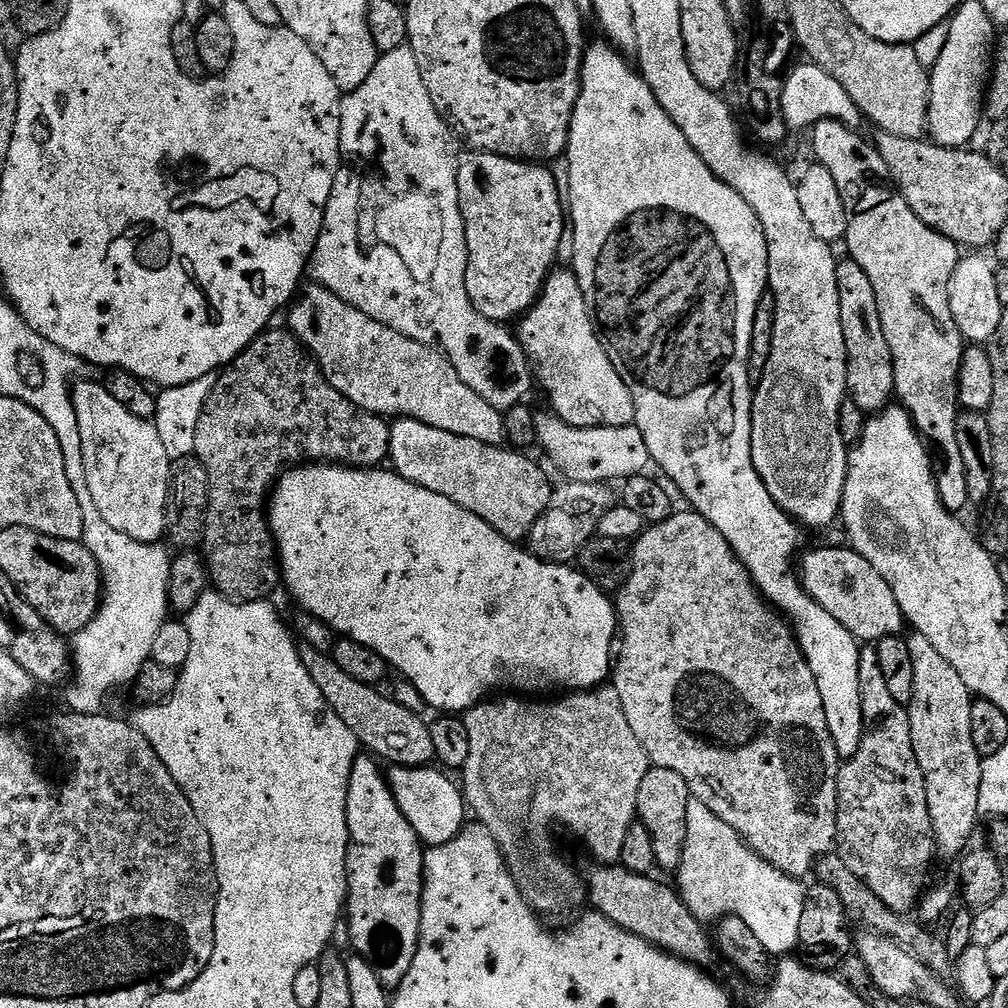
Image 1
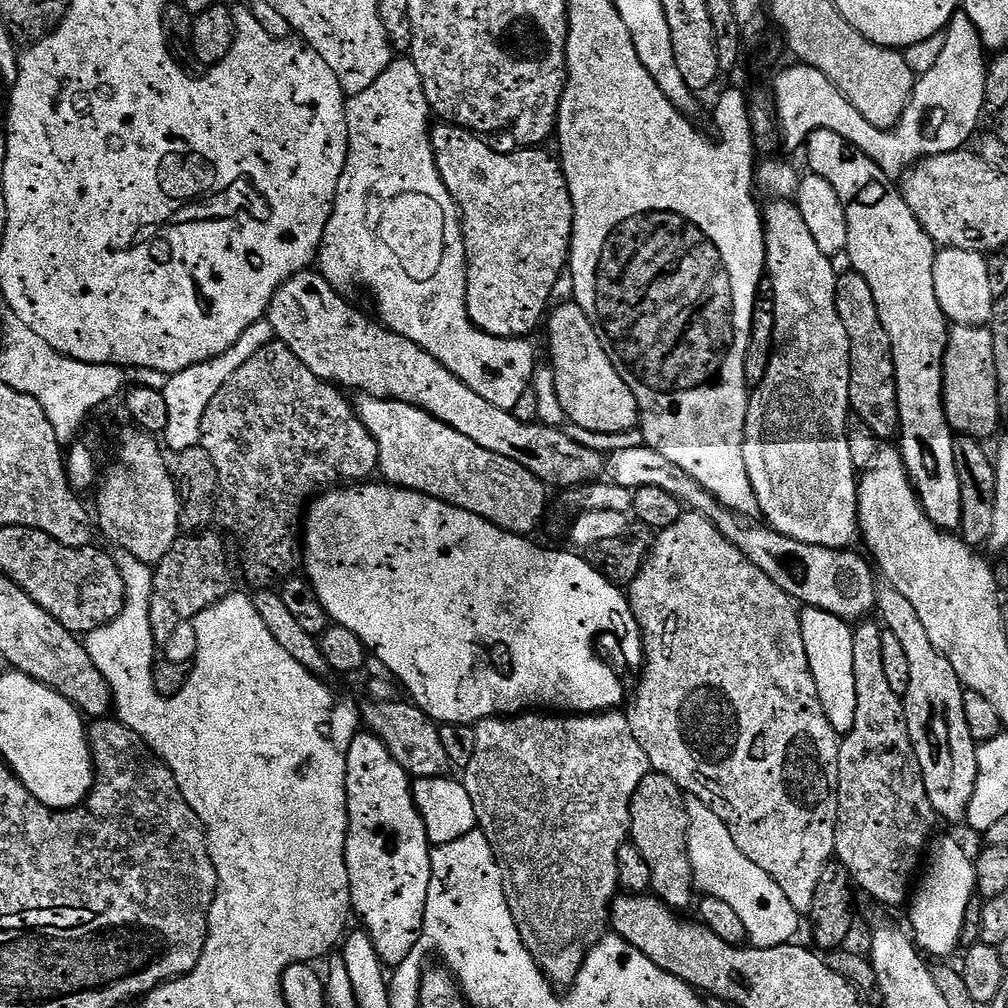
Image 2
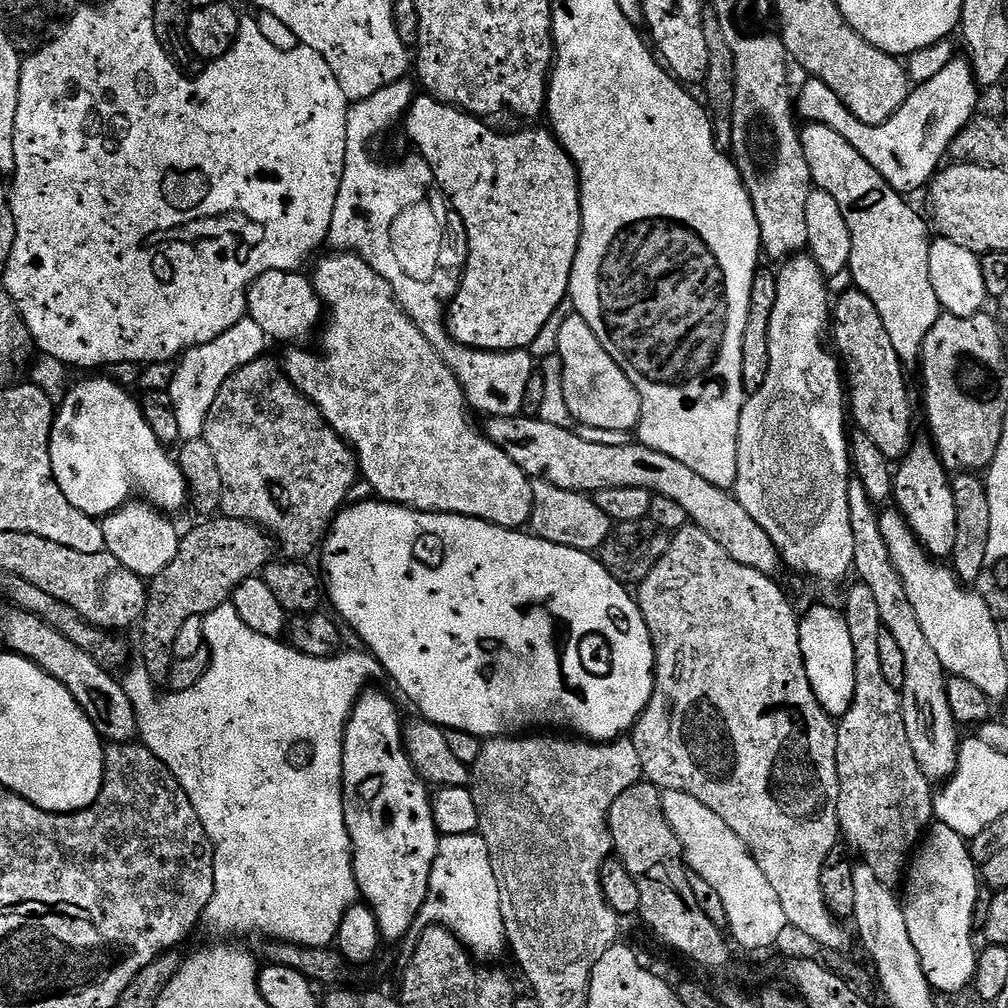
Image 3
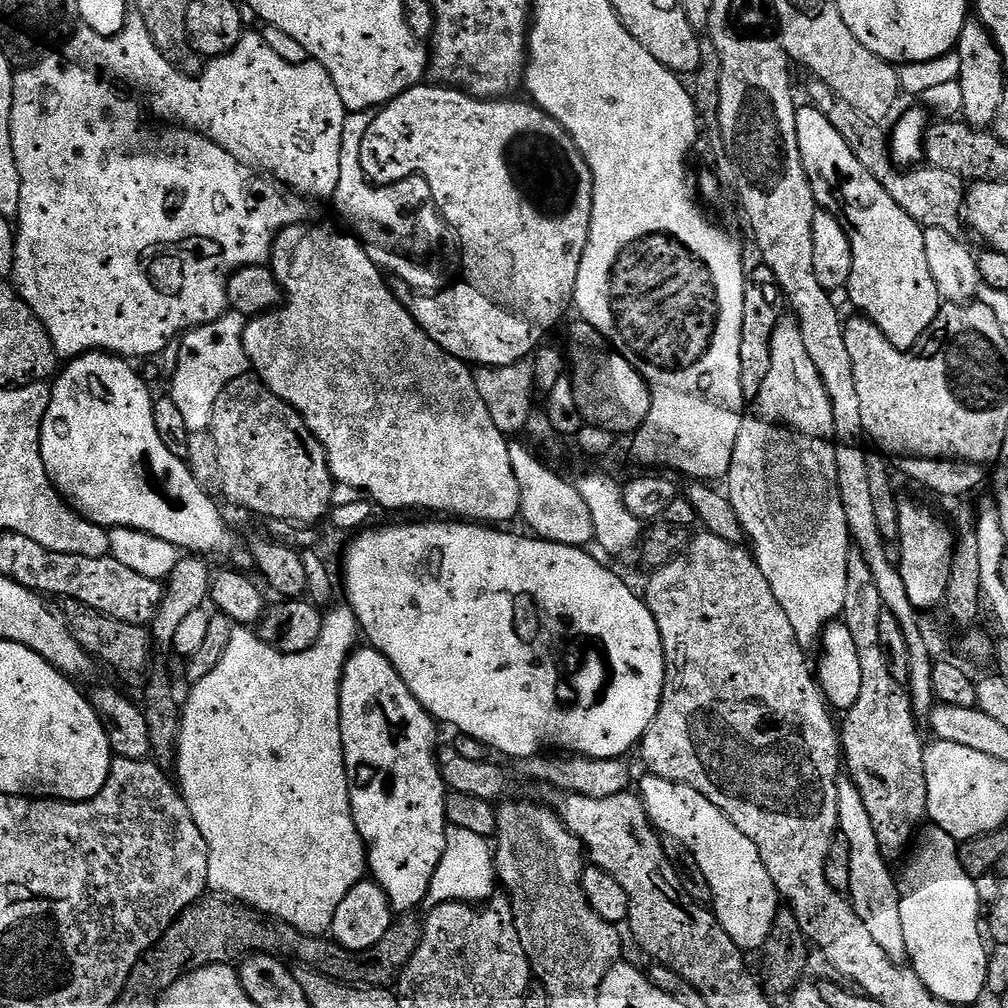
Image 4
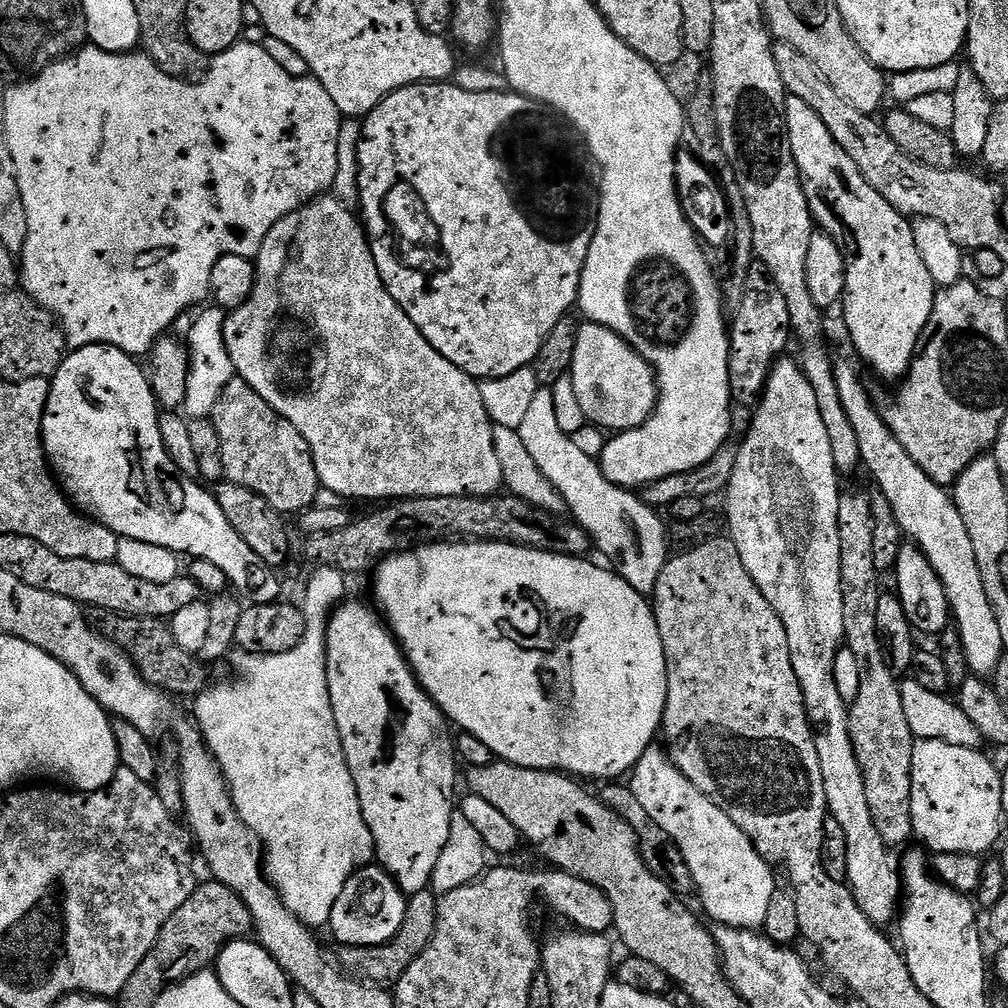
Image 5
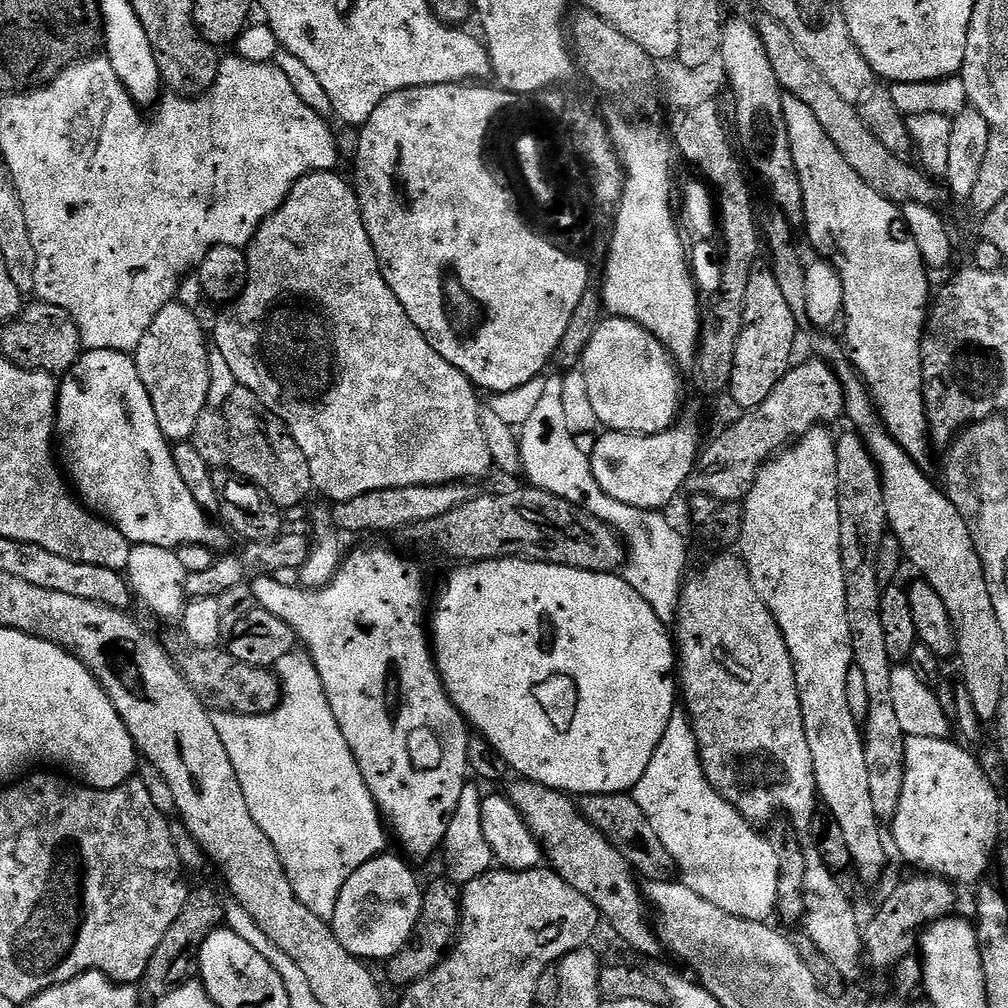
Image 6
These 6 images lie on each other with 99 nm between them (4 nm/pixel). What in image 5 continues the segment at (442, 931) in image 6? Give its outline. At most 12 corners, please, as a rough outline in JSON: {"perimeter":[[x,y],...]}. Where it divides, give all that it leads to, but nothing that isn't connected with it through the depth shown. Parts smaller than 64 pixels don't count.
{"perimeter":[[416,892],[398,934],[378,946],[337,947],[345,977],[395,989],[431,948],[437,893]]}

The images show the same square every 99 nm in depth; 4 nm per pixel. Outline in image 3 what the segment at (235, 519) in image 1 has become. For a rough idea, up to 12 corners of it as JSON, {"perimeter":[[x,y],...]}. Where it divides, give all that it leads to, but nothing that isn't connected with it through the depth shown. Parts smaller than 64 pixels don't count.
{"perimeter":[[277,361],[226,378],[202,438],[219,511],[285,561],[321,547],[356,453]]}

